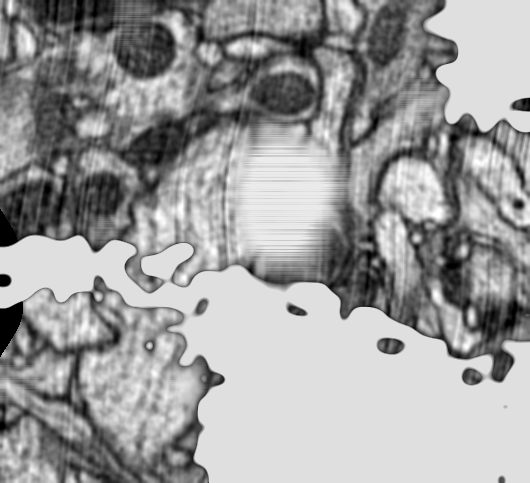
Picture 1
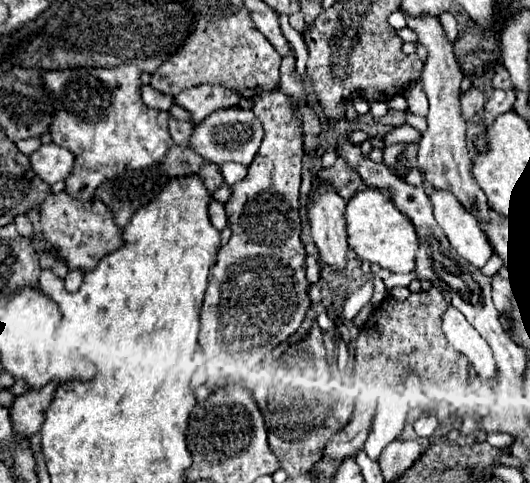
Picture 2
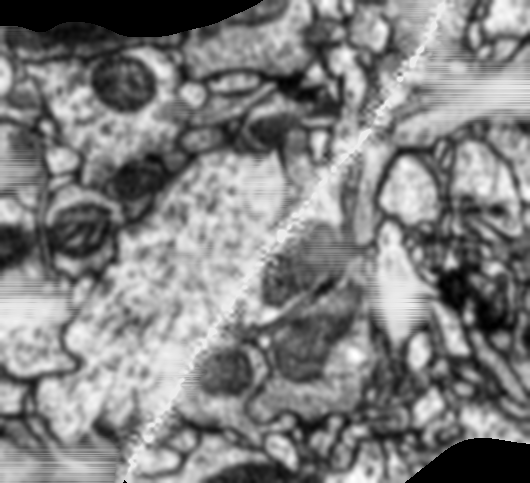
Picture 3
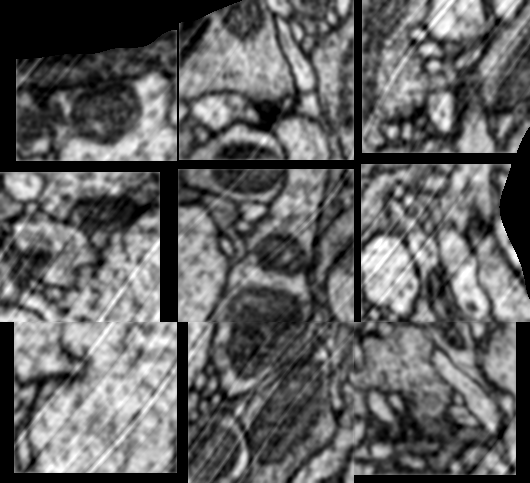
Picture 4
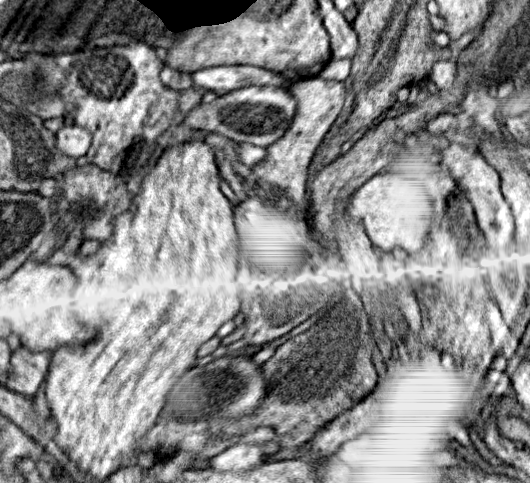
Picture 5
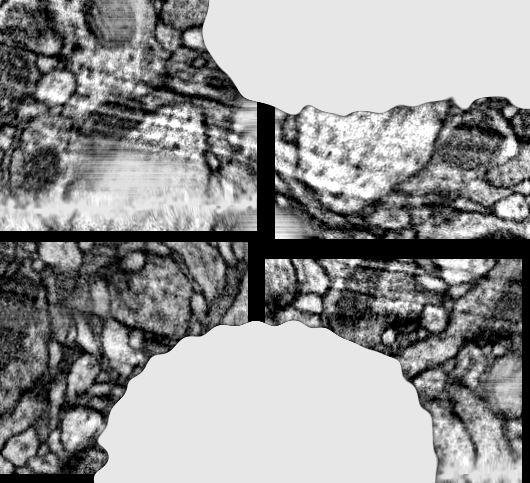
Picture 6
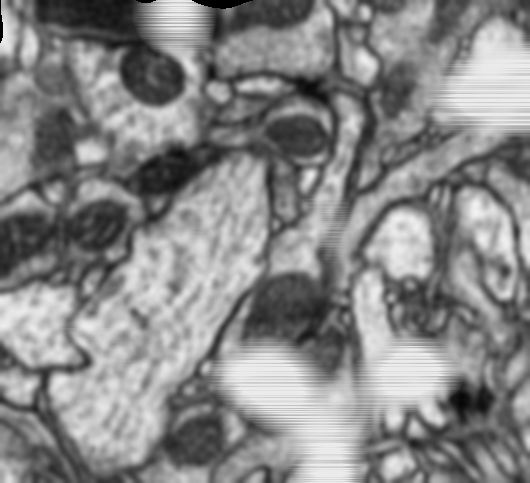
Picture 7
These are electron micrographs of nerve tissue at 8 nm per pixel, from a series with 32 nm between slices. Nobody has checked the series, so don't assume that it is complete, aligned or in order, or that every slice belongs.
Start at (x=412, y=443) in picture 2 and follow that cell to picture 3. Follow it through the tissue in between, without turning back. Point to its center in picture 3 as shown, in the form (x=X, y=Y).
(x=432, y=405)

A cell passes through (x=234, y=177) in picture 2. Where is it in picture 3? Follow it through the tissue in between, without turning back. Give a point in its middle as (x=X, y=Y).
(x=319, y=140)

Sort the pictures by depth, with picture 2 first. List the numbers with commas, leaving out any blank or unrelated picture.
2, 4, 5, 6, 1, 7, 3

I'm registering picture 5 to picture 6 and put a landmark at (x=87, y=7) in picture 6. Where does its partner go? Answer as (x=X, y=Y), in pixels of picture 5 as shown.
(x=78, y=69)

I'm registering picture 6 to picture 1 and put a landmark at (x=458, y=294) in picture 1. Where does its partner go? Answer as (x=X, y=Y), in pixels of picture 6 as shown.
(x=126, y=310)

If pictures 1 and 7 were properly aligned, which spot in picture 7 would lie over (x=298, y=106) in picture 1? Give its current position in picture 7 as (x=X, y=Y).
(x=310, y=149)

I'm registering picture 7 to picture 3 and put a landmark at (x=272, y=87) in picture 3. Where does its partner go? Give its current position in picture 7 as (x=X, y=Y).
(x=291, y=89)

